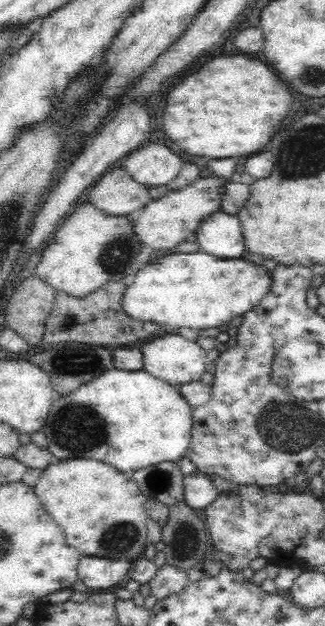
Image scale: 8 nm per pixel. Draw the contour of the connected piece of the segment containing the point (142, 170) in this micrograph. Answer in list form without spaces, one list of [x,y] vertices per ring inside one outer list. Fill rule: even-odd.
[[[155,142],[142,145],[137,152],[131,151],[126,158],[122,167],[127,174],[149,188],[169,184],[184,164],[179,154],[173,154],[167,146]]]

